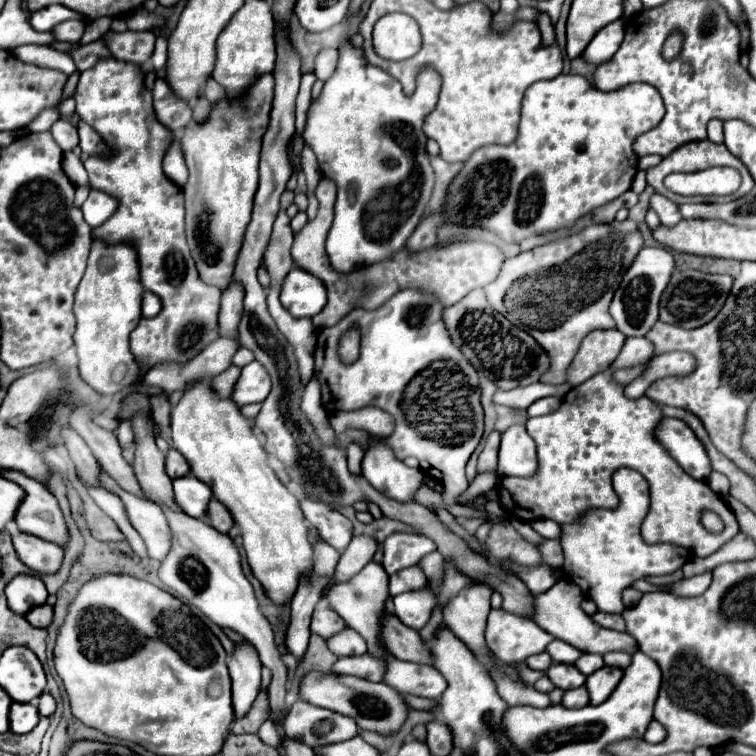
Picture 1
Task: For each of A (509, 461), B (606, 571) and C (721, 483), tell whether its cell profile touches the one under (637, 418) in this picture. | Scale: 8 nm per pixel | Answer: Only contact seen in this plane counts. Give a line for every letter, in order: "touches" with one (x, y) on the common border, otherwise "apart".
A: touches (536, 457)
B: touches (619, 503)
C: touches (714, 491)

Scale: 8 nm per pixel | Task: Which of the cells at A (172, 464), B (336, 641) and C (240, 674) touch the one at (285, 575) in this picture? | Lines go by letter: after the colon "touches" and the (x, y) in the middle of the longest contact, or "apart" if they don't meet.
A: touches (184, 459)
B: apart
C: apart

